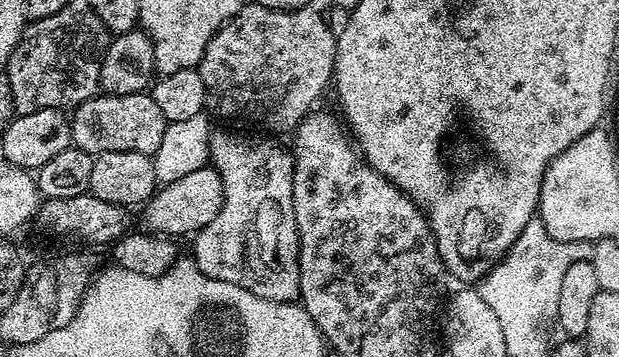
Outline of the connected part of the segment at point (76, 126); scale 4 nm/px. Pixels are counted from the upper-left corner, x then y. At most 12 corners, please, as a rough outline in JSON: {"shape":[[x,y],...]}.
{"shape":[[101,93],[71,111],[68,137],[93,156],[151,156],[164,117],[147,93]]}

